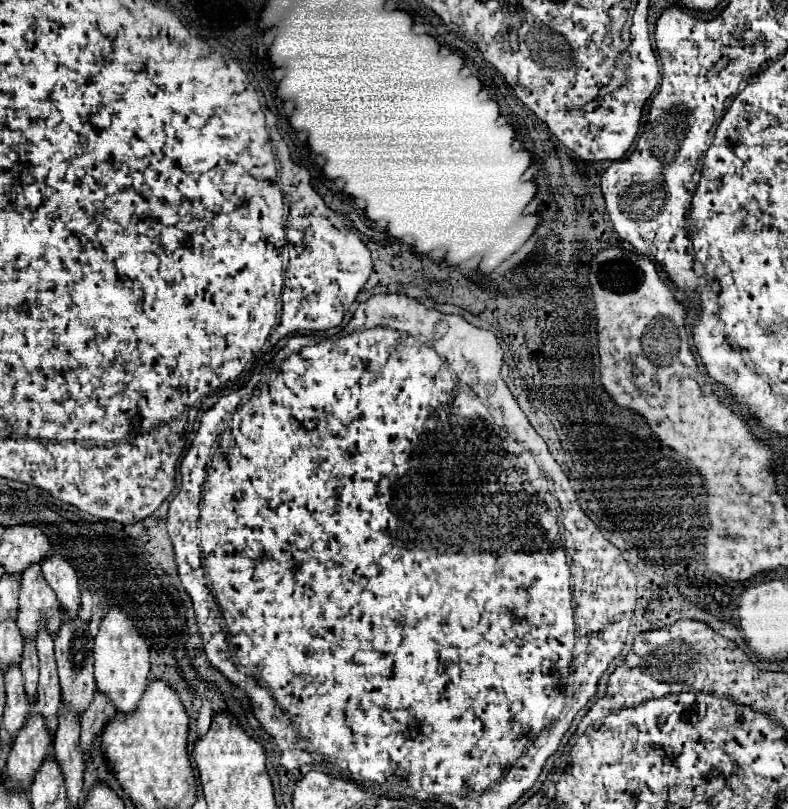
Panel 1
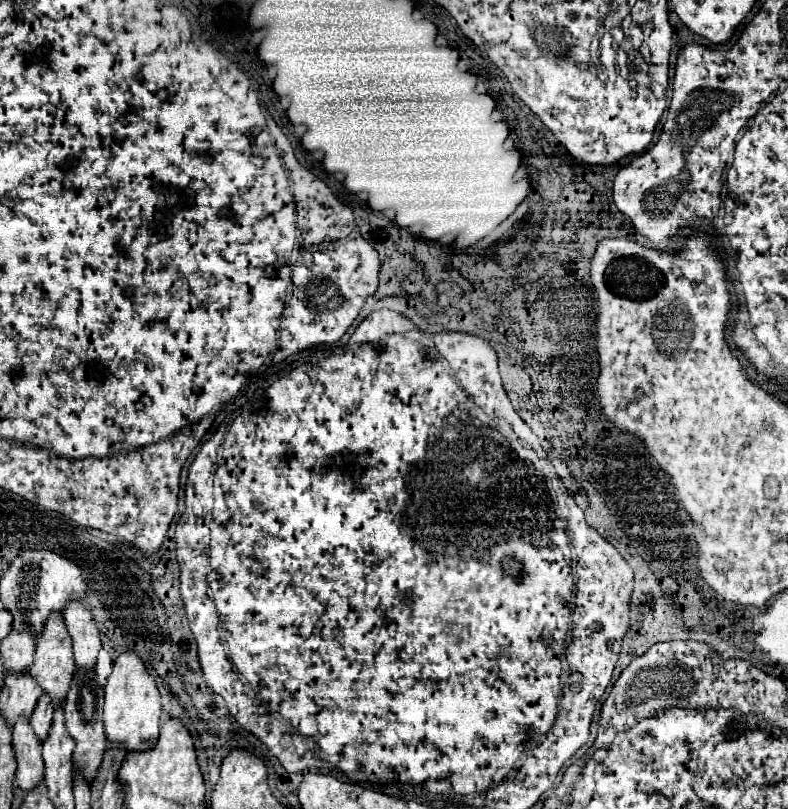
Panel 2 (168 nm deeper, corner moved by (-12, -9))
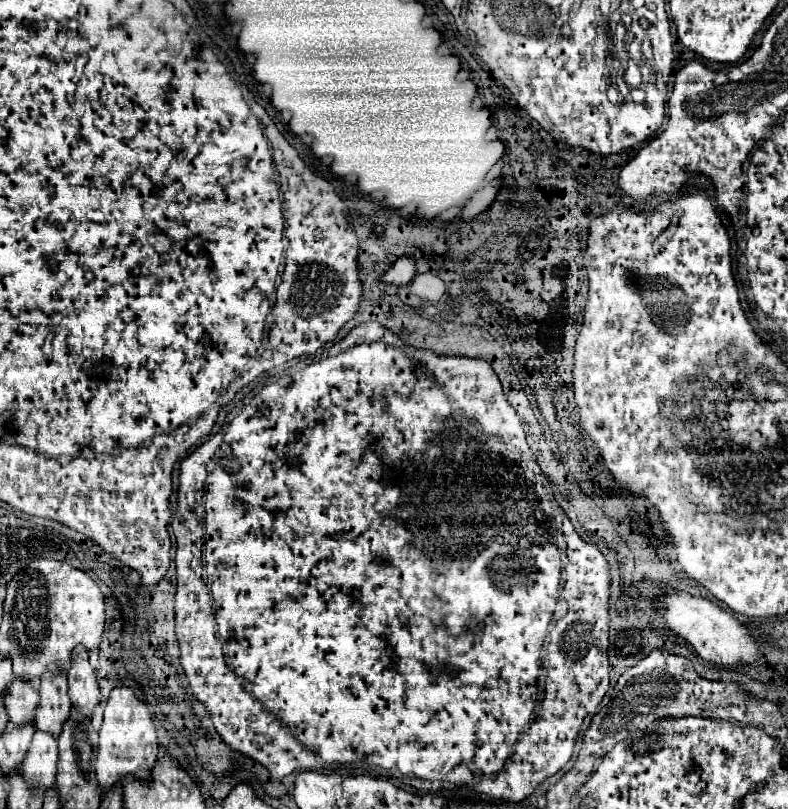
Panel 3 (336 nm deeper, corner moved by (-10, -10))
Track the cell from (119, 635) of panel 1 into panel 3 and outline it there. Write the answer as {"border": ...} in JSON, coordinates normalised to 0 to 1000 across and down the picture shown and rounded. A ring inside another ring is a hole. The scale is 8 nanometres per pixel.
{"border":[[[146,848],[146,853],[138,858],[131,897],[126,902],[126,927],[121,939],[121,957],[128,969],[128,974],[143,972],[148,964],[154,964],[161,957],[169,957],[171,962],[187,964],[192,947],[199,939],[199,897],[197,888],[189,880],[189,873],[176,865],[164,848]]]}

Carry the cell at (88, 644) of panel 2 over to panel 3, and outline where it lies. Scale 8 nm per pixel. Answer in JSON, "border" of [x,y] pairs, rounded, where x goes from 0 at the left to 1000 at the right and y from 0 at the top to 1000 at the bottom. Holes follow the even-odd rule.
{"border":[[[95,799],[95,813],[90,813],[90,828],[85,828],[85,836],[88,836],[88,863],[93,873],[98,873],[108,885],[115,885],[118,873],[128,865],[128,860],[121,828],[105,799]]]}

